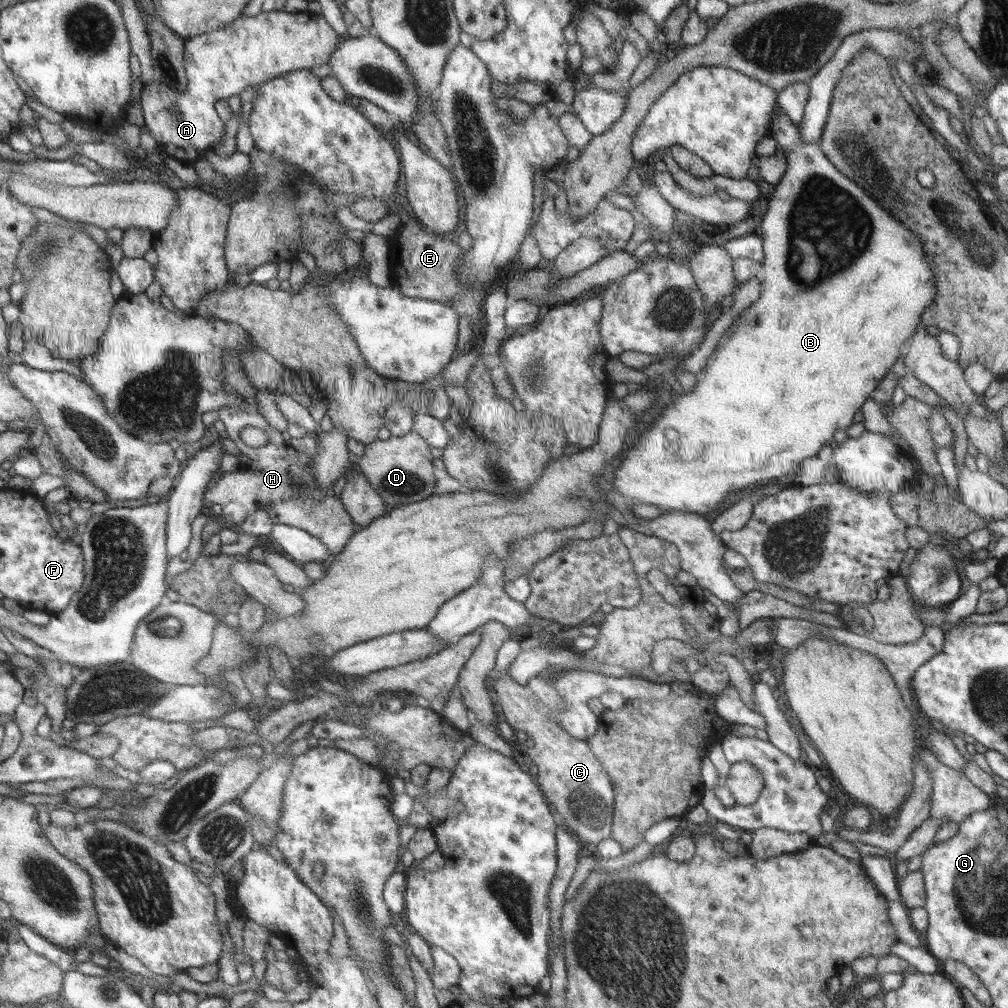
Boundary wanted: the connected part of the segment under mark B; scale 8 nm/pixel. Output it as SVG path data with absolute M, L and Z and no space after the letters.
M777 106L774 108L772 120L772 136L778 144L780 151L785 153L787 168L784 176L777 182L768 202L768 210L760 222L760 238L763 240L764 260L756 277L760 279L760 296L758 300L746 307L734 319L732 325L724 333L713 355L706 364L704 376L697 381L692 392L685 392L682 396L674 396L670 404L666 404L663 414L654 422L651 428L643 430L642 434L634 438L634 448L622 456L620 466L610 480L610 488L632 504L652 504L666 510L680 510L685 513L696 513L712 517L718 512L721 502L730 500L730 494L741 494L753 486L765 486L772 478L782 478L786 474L794 474L805 458L816 456L822 446L828 445L834 437L836 430L847 430L854 422L856 410L865 405L865 401L872 398L868 392L879 387L881 381L892 364L900 358L902 344L917 334L921 326L922 316L926 307L937 298L937 282L934 270L926 266L927 251L920 246L918 238L898 220L894 220L874 198L870 198L854 180L842 173L823 154L821 147L816 143L806 143L798 131L798 127L790 116Z

